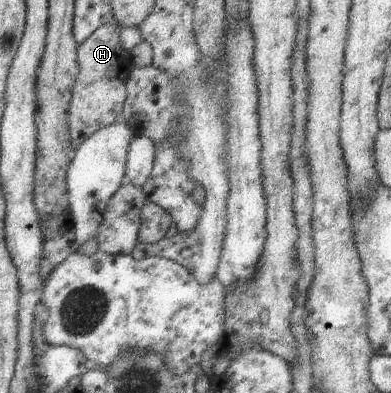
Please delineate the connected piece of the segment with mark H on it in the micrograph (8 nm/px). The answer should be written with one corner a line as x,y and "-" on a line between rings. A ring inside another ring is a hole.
114,23
100,27
83,44
80,44
78,55
81,74
73,89
72,109
69,113
74,150
103,127
127,121
125,102
129,99
129,90
126,71
128,71
128,60
132,59
123,46
121,33

